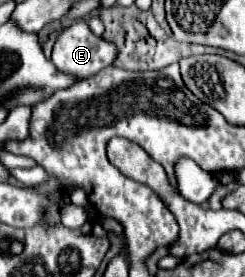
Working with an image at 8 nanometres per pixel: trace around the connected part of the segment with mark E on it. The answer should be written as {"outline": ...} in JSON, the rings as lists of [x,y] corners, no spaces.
{"outline":[[[77,22],[61,32],[53,46],[53,64],[59,72],[85,80],[111,66],[117,58],[117,46],[95,36],[85,22]]]}

